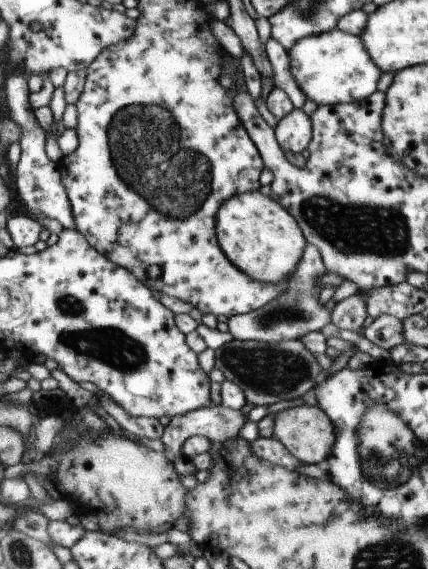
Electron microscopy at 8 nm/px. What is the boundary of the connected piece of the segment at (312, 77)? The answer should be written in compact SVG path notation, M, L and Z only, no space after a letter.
M339 28L319 36L303 38L293 50L289 50L289 56L297 82L305 90L308 100L317 102L319 106L365 100L379 90L383 78L384 72L367 50L363 37Z

